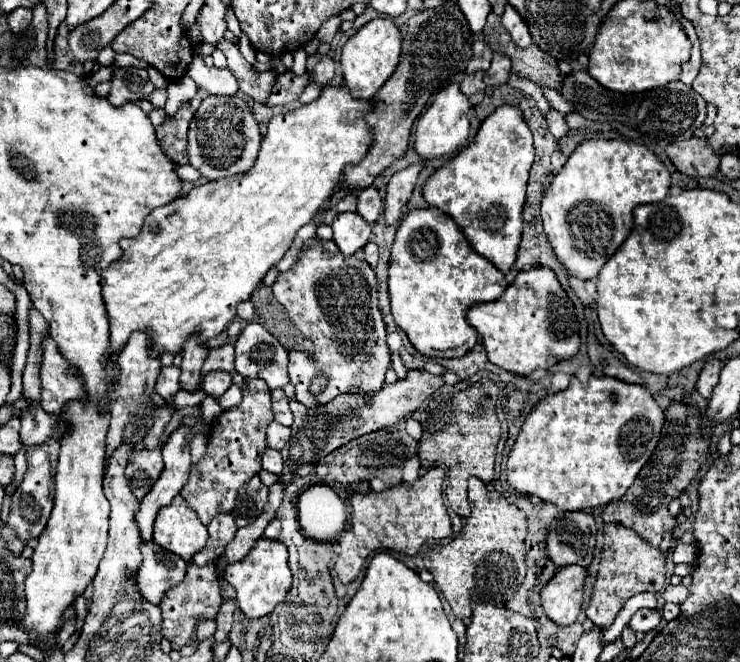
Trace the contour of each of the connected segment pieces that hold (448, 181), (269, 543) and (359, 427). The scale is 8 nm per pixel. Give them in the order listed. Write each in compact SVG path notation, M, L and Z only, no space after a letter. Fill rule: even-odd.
M502 105L502 109L482 121L474 143L426 179L422 197L428 205L450 215L472 249L506 275L514 267L522 237L522 207L526 201L528 173L534 163L532 133L518 107Z
M260 537L258 543L250 549L250 553L242 561L226 565L224 579L236 589L238 593L236 603L248 619L260 619L272 613L274 607L286 597L292 583L292 573L286 559L288 559L286 545L282 545L280 541Z
M412 369L408 371L406 379L396 381L394 385L384 385L382 391L376 393L372 399L366 399L360 393L338 395L334 401L326 403L324 407L312 407L312 409L302 407L294 399L290 399L290 413L294 415L294 423L292 423L292 439L282 449L284 469L280 475L280 483L290 485L292 481L308 475L320 459L324 459L334 449L346 445L348 441L398 423L404 415L414 413L420 407L420 403L442 385L444 385L442 375L432 375L428 371Z

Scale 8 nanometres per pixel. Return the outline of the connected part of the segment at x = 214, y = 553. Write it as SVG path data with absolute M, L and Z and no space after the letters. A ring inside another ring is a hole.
M220 513L218 517L214 517L214 521L210 521L210 525L208 525L210 539L208 539L206 547L192 557L192 563L202 567L210 561L216 561L220 557L220 553L224 553L226 545L234 539L236 531L238 529L236 529L234 519L230 517L230 513Z

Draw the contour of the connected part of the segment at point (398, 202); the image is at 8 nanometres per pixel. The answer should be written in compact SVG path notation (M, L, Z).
M414 163L392 175L386 187L386 207L384 207L384 219L388 225L396 223L402 217L402 211L412 195L412 189L416 185L416 179L422 167L424 167L422 163Z

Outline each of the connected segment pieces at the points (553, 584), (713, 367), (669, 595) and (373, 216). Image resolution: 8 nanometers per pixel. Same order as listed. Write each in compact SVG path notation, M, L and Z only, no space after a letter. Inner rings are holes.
M578 565L562 567L542 589L542 607L556 625L572 625L584 599L584 579L588 571Z
M708 359L702 367L702 373L700 373L700 379L696 383L696 391L702 395L702 397L710 397L712 395L712 389L716 387L718 383L718 375L720 375L720 369L722 369L722 361L720 359Z
M668 585L664 591L664 599L672 601L672 603L684 603L688 597L688 589L684 585Z
M368 187L368 189L362 189L358 193L358 205L356 205L356 211L370 223L374 225L380 217L380 211L382 211L382 199L380 199L380 193L376 187Z

